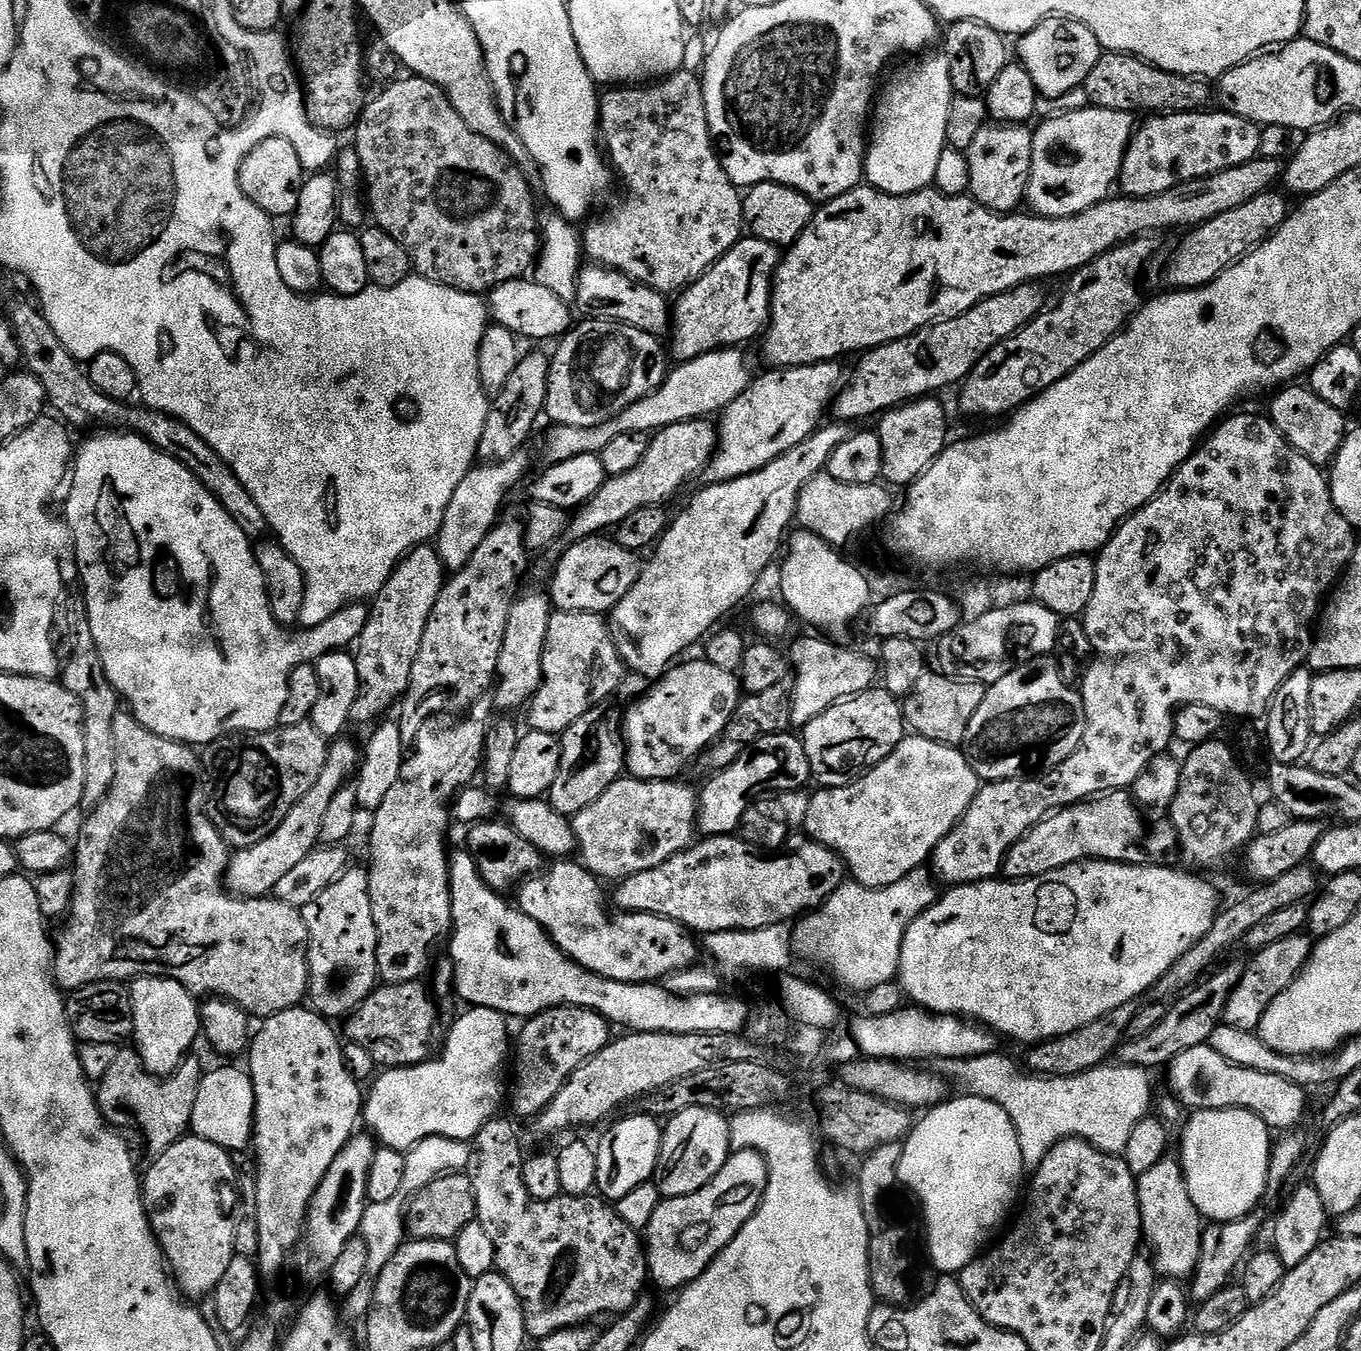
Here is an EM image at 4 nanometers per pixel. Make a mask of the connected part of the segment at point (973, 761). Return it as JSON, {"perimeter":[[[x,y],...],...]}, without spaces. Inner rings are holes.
{"perimeter":[[[1048,668],[1029,680],[1024,680],[1023,671],[1017,670],[1006,674],[997,684],[991,685],[982,698],[982,706],[970,718],[962,751],[967,756],[970,766],[981,781],[1022,780],[1036,778],[1041,774],[1050,774],[1082,742],[1084,733],[1084,700],[1075,687],[1071,688],[1054,669]]]}

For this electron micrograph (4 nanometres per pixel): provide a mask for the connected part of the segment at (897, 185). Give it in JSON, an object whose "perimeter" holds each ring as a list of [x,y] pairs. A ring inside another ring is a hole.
{"perimeter":[[[942,54],[925,55],[921,64],[908,64],[888,85],[883,85],[874,104],[874,115],[870,120],[870,139],[866,144],[864,174],[867,183],[891,196],[905,196],[911,192],[925,191],[935,181],[938,158],[946,147],[946,114],[950,114],[953,98],[948,59]]]}

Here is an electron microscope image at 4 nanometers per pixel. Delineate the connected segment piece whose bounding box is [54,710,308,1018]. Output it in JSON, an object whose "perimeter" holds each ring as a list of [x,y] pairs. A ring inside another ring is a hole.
{"perimeter":[[[128,710],[116,713],[114,742],[118,758],[118,766],[114,770],[114,786],[110,786],[104,801],[87,813],[88,821],[80,832],[80,841],[77,839],[74,844],[72,904],[68,907],[67,917],[63,921],[64,929],[54,936],[54,975],[57,985],[64,990],[75,990],[103,980],[131,982],[141,976],[165,976],[186,986],[186,990],[197,998],[232,1000],[252,1018],[267,1018],[291,1008],[301,1007],[308,995],[308,931],[303,911],[294,906],[286,906],[286,902],[275,898],[245,900],[228,891],[224,883],[224,873],[228,871],[230,845],[221,838],[214,822],[208,817],[206,773],[197,749],[146,730],[146,726],[142,726],[142,722],[138,722]]]}

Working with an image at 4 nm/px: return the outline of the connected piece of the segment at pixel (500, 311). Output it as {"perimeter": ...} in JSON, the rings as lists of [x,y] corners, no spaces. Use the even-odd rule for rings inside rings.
{"perimeter":[[[521,278],[502,282],[502,286],[493,288],[491,292],[487,293],[486,303],[491,319],[525,341],[527,341],[526,339],[553,339],[552,341],[555,341],[557,338],[563,337],[564,333],[569,331],[574,324],[574,319],[572,320],[574,312],[569,301],[558,298],[558,294],[554,294],[551,286],[529,280]]]}

